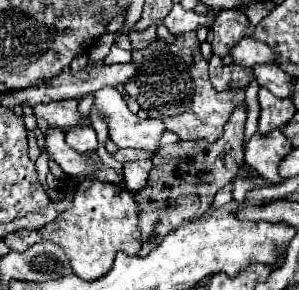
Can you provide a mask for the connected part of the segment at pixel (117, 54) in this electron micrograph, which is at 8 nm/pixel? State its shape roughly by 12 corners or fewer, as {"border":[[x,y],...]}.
{"border":[[115,48],[103,60],[110,65],[120,62],[131,62],[130,51]]}

